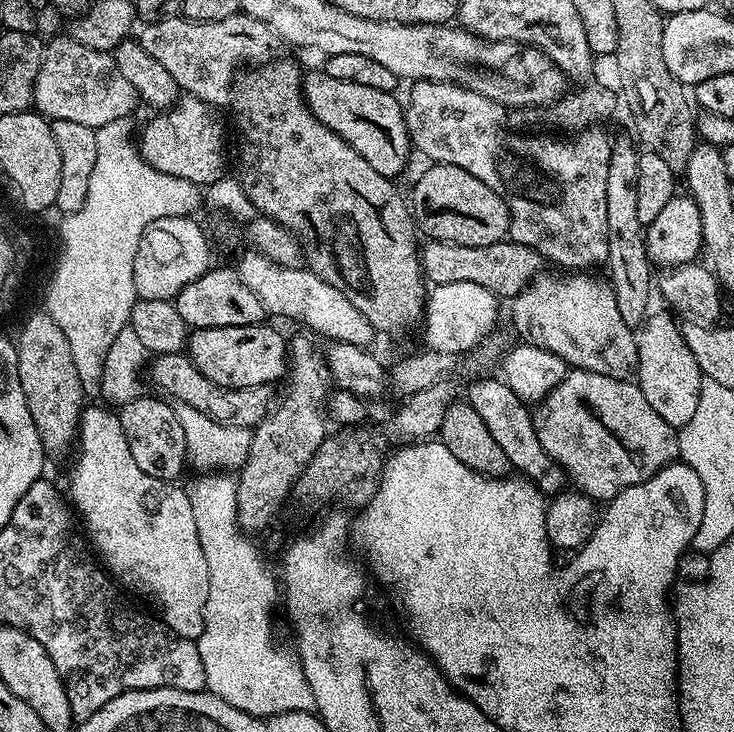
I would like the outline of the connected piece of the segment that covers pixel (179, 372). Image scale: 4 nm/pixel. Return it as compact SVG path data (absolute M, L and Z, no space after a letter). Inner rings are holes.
M184 352L174 354L153 355L146 368L146 376L152 379L152 384L157 393L171 398L176 404L189 404L194 410L209 416L218 422L221 428L234 426L235 428L253 429L266 418L270 405L274 400L273 389L267 384L262 386L242 386L241 388L223 388L210 378L206 378L188 359Z

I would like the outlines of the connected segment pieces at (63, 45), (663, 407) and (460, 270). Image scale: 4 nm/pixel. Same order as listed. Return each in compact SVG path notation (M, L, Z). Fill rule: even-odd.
M71 35L48 40L44 46L42 66L34 82L32 104L35 111L49 121L79 122L98 129L115 120L128 120L138 105L136 88L122 78L111 55L82 46Z
M653 311L638 329L638 362L634 380L639 384L642 394L646 394L646 402L650 402L651 408L665 422L670 422L672 428L679 430L686 426L686 422L690 422L690 418L694 418L698 394L705 378L686 344L677 317L671 311L663 311Z
M507 238L490 246L458 246L441 240L428 240L420 252L420 262L429 285L446 282L474 282L484 286L498 298L514 298L531 280L541 275L546 261L532 248L516 244Z

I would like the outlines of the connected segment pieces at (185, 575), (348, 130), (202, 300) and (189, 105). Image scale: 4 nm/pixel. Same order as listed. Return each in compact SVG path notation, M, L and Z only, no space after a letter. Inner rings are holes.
M85 407L80 416L78 443L74 448L76 461L68 476L67 495L70 497L71 507L78 516L80 511L83 531L86 536L88 531L87 539L90 544L92 539L91 547L102 561L103 567L125 589L128 587L130 591L145 596L160 611L157 612L159 619L164 621L170 631L187 640L196 641L202 634L204 625L206 594L210 594L210 570L206 570L206 554L202 552L199 542L188 492L176 488L180 486L175 483L150 478L150 474L144 473L130 454L130 445L126 443L126 434L122 434L119 415L107 407L99 407Z
M316 70L303 77L304 102L308 110L334 134L338 134L378 174L389 178L396 175L408 164L408 152L413 151L408 139L408 123L404 121L404 108L395 99L393 93L374 90L371 86L357 86L355 82L342 82L339 78L330 78L322 70Z
M216 268L204 272L197 280L190 282L174 301L176 312L189 329L213 328L214 326L250 326L265 323L266 313L258 294L240 280L239 271Z
M181 95L171 108L157 113L138 136L138 151L159 172L186 178L201 186L209 186L225 177L226 144L224 128L215 112L196 96Z

